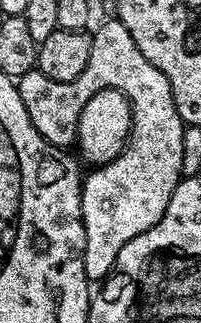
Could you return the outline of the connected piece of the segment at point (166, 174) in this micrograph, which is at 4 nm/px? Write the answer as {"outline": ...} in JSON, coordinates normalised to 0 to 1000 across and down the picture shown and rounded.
{"outline":[[[587,56],[532,62],[493,90],[468,90],[453,118],[443,204],[363,254],[264,254],[264,241],[224,241],[189,217],[90,238],[85,269],[104,291],[104,316],[124,316],[124,341],[179,402],[264,452],[333,464],[378,443],[393,415],[403,341],[502,279],[577,272],[642,303],[652,319],[652,418],[627,458],[587,474],[577,495],[517,514],[512,533],[433,533],[413,563],[413,697],[423,700],[423,848],[438,870],[507,873],[552,851],[582,786],[602,786],[602,762],[642,749],[642,737],[682,737],[682,724],[721,724],[821,663],[821,638],[841,638],[841,613],[861,613],[861,588],[891,573],[910,545],[900,502],[900,452],[910,449],[910,399],[920,393],[900,353],[881,353],[881,328],[861,303],[861,279],[841,266],[841,241],[682,155],[682,130],[662,130],[662,105],[622,93]]]}

